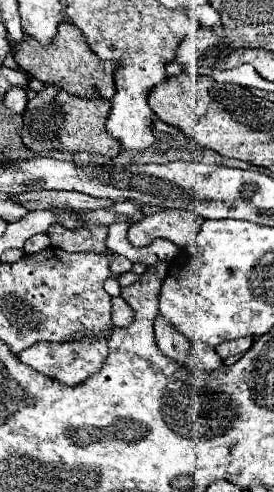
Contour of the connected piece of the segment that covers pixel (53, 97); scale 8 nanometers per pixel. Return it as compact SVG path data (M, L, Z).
M44 85L42 91L38 91L32 99L28 99L28 105L24 109L22 141L28 149L36 153L50 151L50 149L92 151L112 159L120 153L120 145L104 129L108 113L110 113L110 101L102 99L100 95L84 99L84 97L68 93L62 87Z

